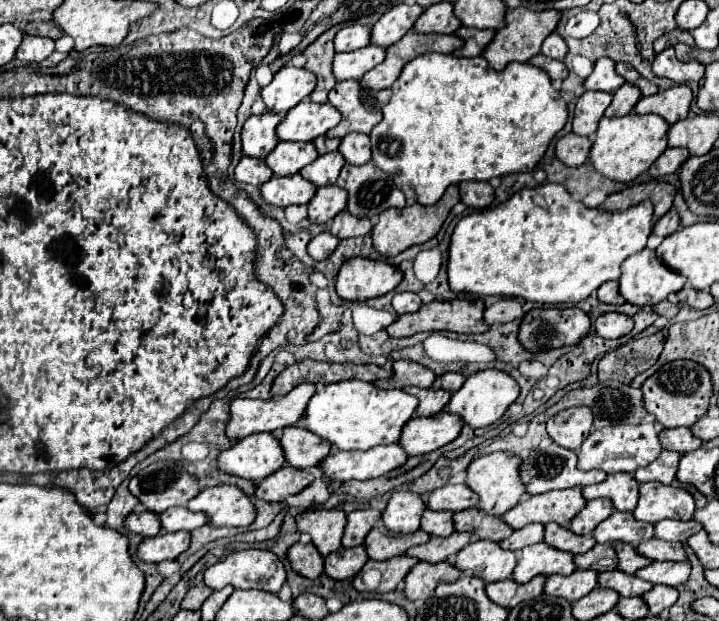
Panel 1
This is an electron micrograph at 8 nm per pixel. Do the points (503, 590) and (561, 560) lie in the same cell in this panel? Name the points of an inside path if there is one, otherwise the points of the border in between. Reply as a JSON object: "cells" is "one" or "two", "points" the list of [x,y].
{"cells":"two","points":[[511,578],[518,583],[527,583],[530,582],[530,579],[533,579],[536,575],[542,574],[547,576]]}

